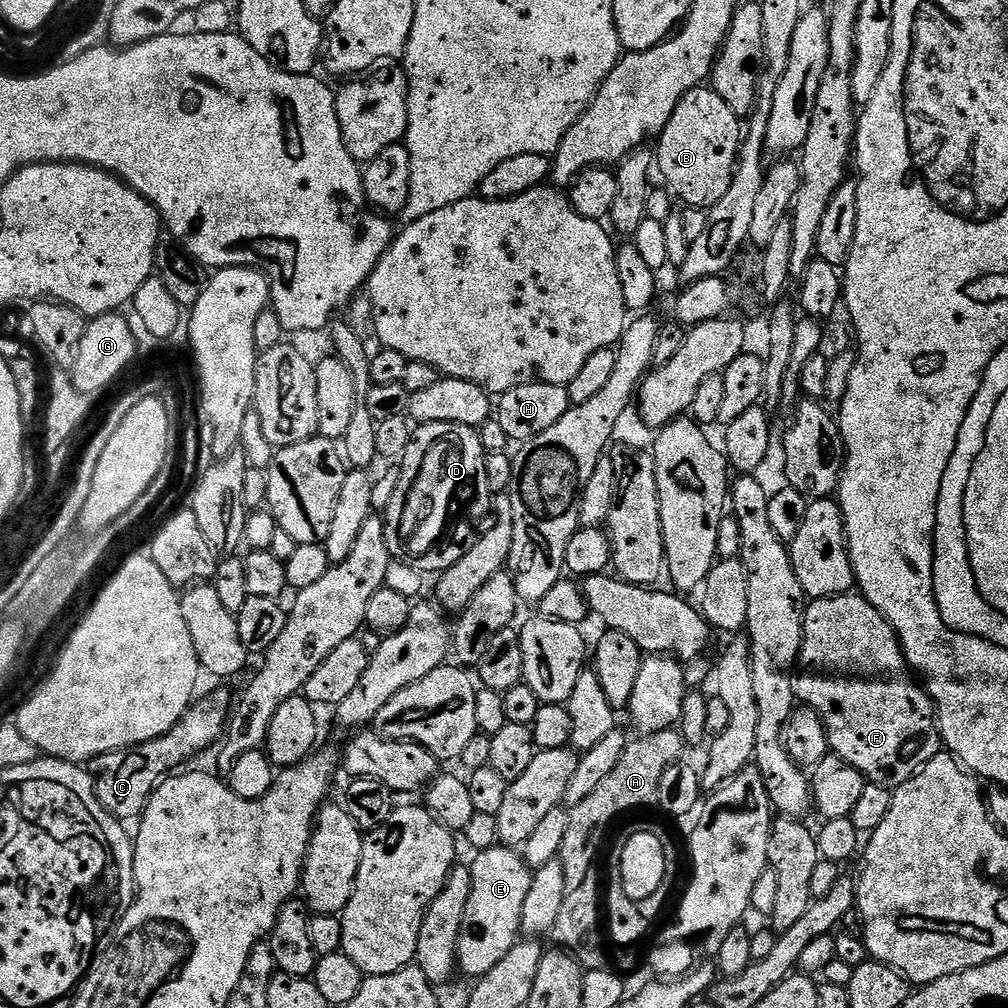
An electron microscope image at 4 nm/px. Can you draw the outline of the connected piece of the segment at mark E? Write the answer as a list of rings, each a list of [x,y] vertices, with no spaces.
[[[507,846],[476,852],[474,858],[476,861],[470,864],[470,902],[466,902],[466,915],[462,917],[462,930],[458,934],[456,963],[461,973],[479,978],[494,970],[494,966],[498,966],[521,939],[522,906],[530,890],[533,869],[528,867],[517,849]]]

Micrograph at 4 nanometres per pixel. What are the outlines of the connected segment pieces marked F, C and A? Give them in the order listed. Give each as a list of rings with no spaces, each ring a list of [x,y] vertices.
[[[845,594],[842,596],[828,596],[824,600],[812,600],[804,610],[804,645],[800,648],[798,661],[798,675],[795,677],[796,695],[801,705],[813,708],[822,718],[822,722],[828,731],[828,746],[835,755],[842,757],[850,766],[858,769],[864,775],[869,784],[877,784],[883,788],[897,789],[911,778],[914,773],[920,771],[930,758],[934,758],[942,750],[940,738],[940,725],[936,723],[936,706],[928,697],[928,689],[914,675],[908,666],[908,659],[896,637],[895,630],[882,613],[877,610],[869,600],[859,594]]]
[[[216,692],[205,700],[197,699],[186,715],[179,720],[166,734],[154,738],[150,742],[142,742],[133,748],[120,748],[117,752],[107,752],[91,761],[90,771],[96,782],[98,802],[121,822],[135,821],[143,816],[144,807],[152,795],[156,785],[169,774],[183,769],[187,760],[195,758],[199,752],[215,745],[224,735],[228,727],[230,699],[224,692]]]
[[[667,728],[649,736],[637,735],[626,746],[622,762],[614,766],[614,771],[599,784],[598,790],[594,790],[594,794],[590,794],[590,798],[585,798],[583,802],[571,805],[568,814],[570,826],[566,826],[566,838],[562,838],[558,857],[566,870],[566,890],[569,893],[578,890],[578,886],[586,882],[586,874],[594,871],[595,864],[592,863],[596,860],[596,832],[602,831],[615,816],[620,816],[631,808],[659,805],[662,774],[666,774],[670,766],[685,759],[684,751],[684,735],[676,728]]]

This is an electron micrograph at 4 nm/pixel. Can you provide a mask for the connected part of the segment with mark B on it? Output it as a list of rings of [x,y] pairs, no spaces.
[[[711,87],[690,90],[678,102],[670,122],[658,137],[654,160],[658,172],[689,208],[710,210],[730,190],[736,160],[740,156],[742,120],[734,109]]]

